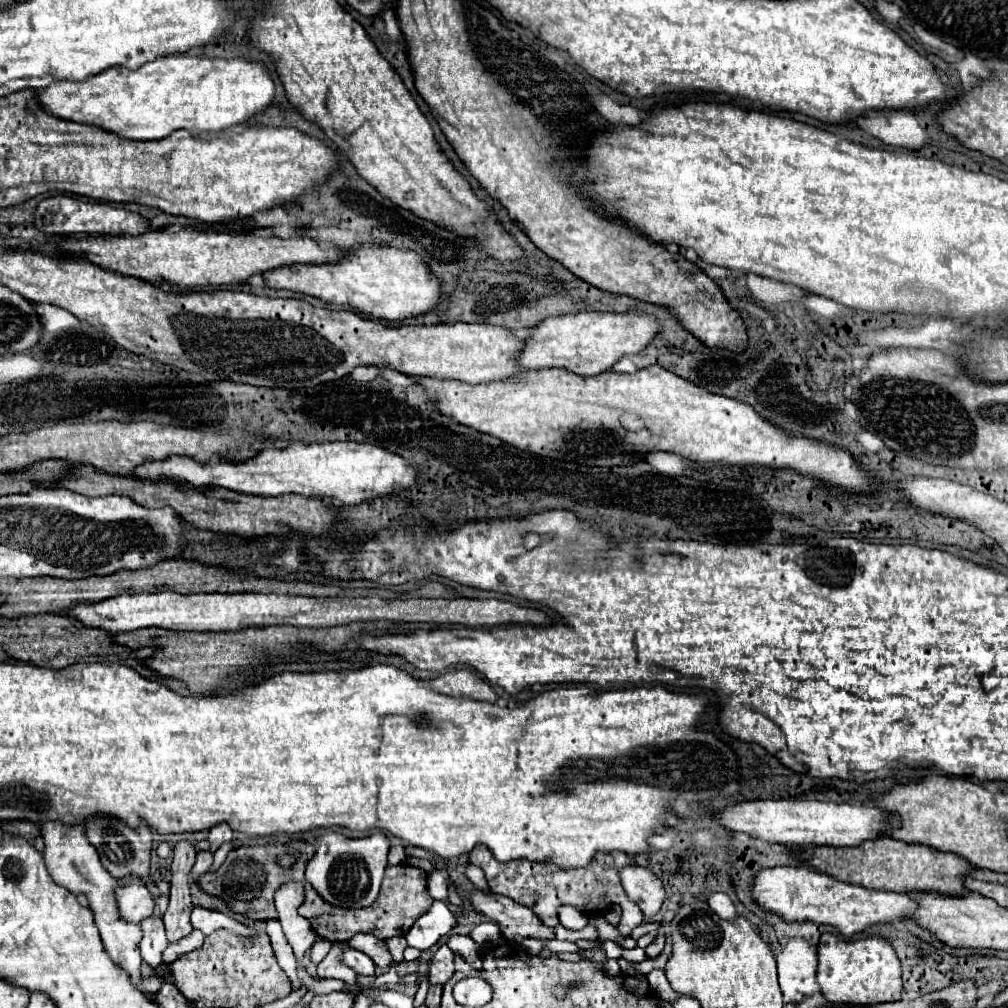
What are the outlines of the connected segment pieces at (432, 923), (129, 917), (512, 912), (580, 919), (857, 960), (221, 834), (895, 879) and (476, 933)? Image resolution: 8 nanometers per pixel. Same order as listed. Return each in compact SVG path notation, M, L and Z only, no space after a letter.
M433 900L433 904L415 920L405 938L409 946L417 950L427 950L443 936L447 936L447 932L451 932L455 926L457 916L449 910L449 906L441 900Z
M123 876L119 882L125 882L115 888L115 900L121 920L137 924L141 918L151 916L155 902L145 884L137 876Z
M473 890L469 892L469 902L479 914L499 922L501 932L505 934L507 940L521 942L527 936L541 938L541 940L553 938L551 928L547 928L527 906L517 904L511 898L493 892Z
M563 906L559 910L559 922L565 926L565 928L571 928L571 930L581 930L587 926L587 916L577 910L577 908L571 908L571 906Z
M827 932L827 934L821 934L817 954L819 954L817 982L821 986L823 996L829 1002L879 1004L879 1002L895 1002L903 994L899 958L893 946L881 936L843 940L841 936Z
M221 822L221 824L217 824L217 826L213 826L211 830L209 830L209 842L211 842L211 852L215 852L223 842L229 842L233 838L233 830L229 828L229 824L225 824L225 822Z
M879 838L863 842L861 846L853 848L807 848L801 854L809 866L819 868L825 874L831 874L837 880L853 882L865 888L879 888L891 892L935 892L935 894L949 894L949 896L965 896L965 874L973 872L975 866L953 854L953 852L937 852L925 844L907 844L895 838Z
M491 922L491 924L479 924L479 926L475 926L469 936L471 936L479 946L489 946L489 944L499 942L501 932L499 932L499 926Z

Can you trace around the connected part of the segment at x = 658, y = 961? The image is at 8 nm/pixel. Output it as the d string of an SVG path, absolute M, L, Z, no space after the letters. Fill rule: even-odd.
M667 936L667 942L665 942L665 950L663 950L663 954L660 954L655 959L647 959L642 963L632 963L635 970L639 973L647 975L649 972L654 970L655 968L665 968L665 962L667 962L667 958L669 958L669 936Z

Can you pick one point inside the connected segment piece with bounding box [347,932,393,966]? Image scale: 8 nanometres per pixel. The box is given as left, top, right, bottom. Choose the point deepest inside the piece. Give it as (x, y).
(374, 948)

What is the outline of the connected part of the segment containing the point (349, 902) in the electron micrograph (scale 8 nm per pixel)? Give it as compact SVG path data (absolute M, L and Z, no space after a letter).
M341 832L323 834L317 840L317 850L313 858L307 862L305 878L311 886L333 906L345 908L361 908L375 902L383 878L383 870L387 866L389 838L383 832L375 832L365 838L347 838Z

